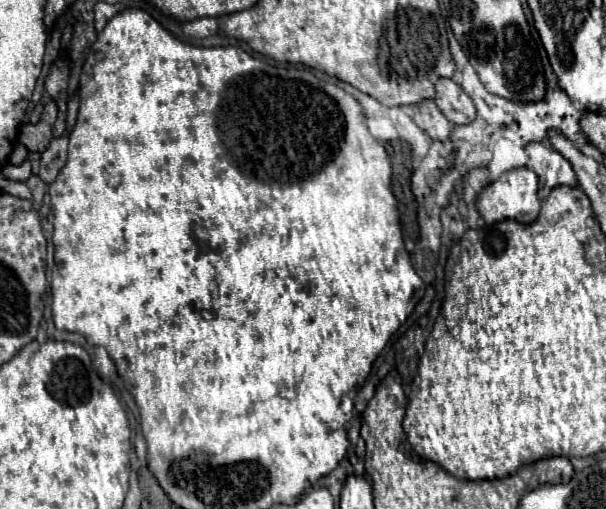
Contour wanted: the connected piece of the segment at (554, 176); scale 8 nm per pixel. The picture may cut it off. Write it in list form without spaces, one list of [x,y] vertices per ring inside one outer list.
[[[531,142],[525,146],[527,152],[527,168],[533,170],[539,178],[539,198],[545,200],[549,192],[557,186],[571,186],[575,188],[577,176],[573,172],[573,166],[567,158],[563,158],[557,150],[553,150],[549,144]]]

